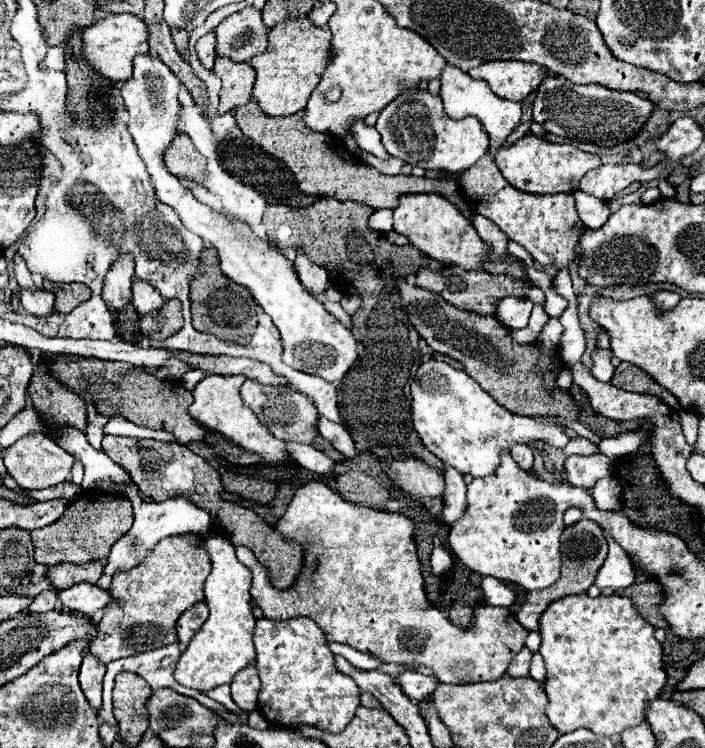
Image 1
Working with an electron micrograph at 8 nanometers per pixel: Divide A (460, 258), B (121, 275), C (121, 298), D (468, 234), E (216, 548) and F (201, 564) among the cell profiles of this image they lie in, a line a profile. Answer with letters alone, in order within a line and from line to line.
A D
B C
E
F

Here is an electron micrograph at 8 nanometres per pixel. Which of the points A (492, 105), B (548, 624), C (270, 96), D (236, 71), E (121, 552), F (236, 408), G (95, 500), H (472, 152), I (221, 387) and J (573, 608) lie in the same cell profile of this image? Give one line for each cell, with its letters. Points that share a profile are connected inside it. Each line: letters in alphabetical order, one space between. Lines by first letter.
A
B J
C
D
E
F I
G
H

